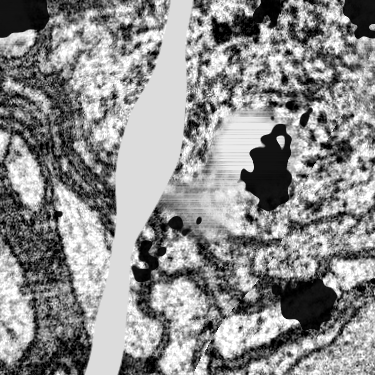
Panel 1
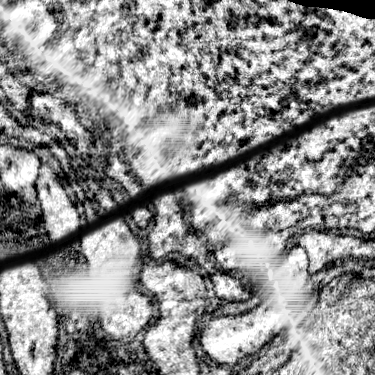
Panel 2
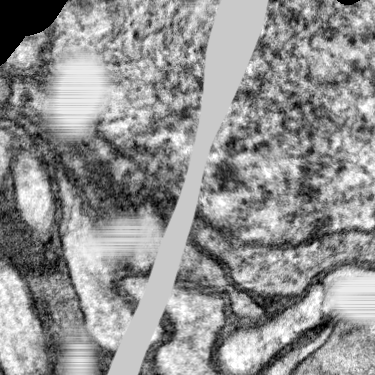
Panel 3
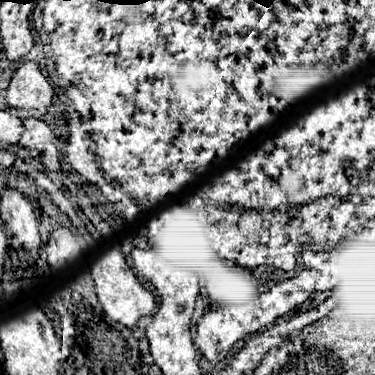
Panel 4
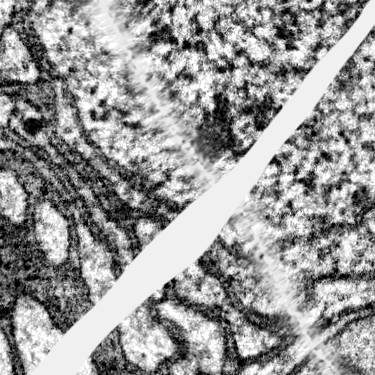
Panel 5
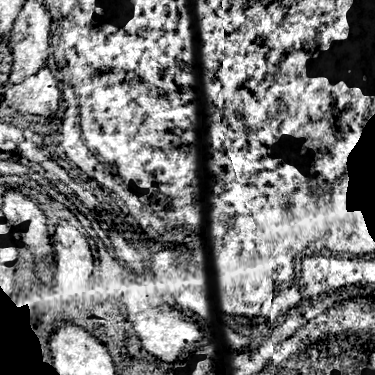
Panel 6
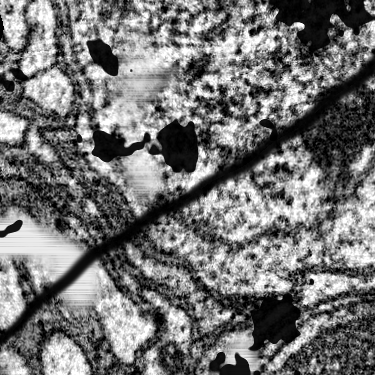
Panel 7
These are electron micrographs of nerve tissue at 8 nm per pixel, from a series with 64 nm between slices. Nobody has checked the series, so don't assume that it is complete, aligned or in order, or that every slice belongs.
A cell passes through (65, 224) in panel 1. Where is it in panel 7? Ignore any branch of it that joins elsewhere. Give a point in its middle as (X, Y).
(126, 327)

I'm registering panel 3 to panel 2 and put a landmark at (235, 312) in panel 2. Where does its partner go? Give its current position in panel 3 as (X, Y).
(249, 324)

